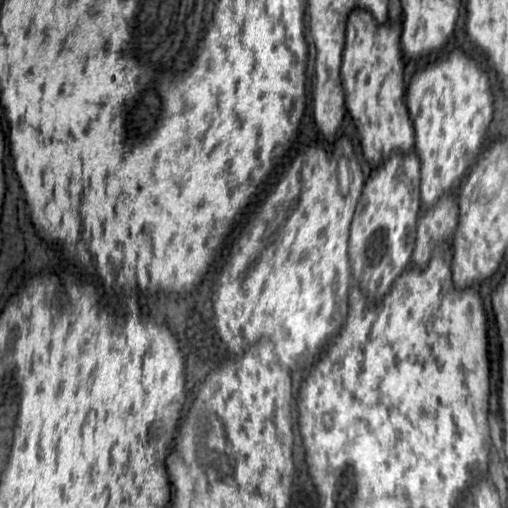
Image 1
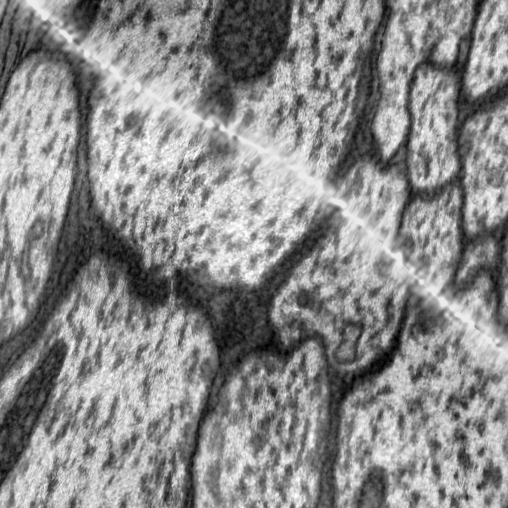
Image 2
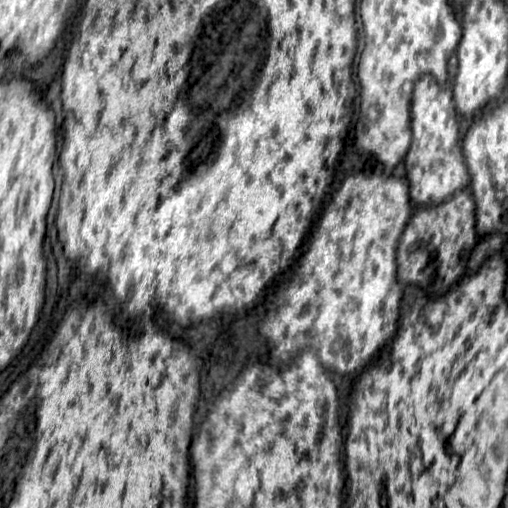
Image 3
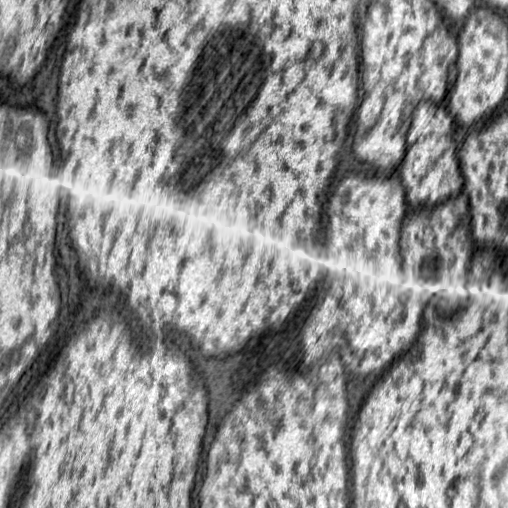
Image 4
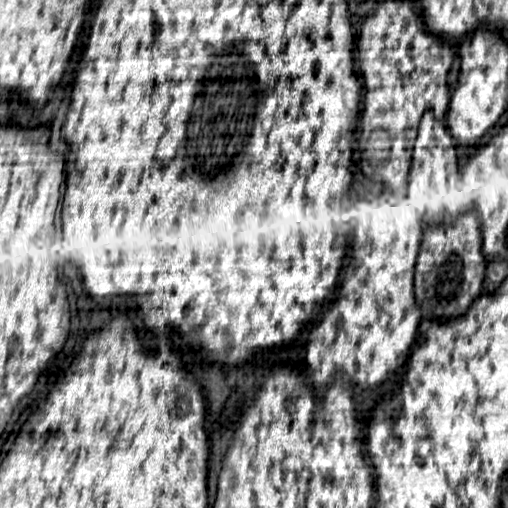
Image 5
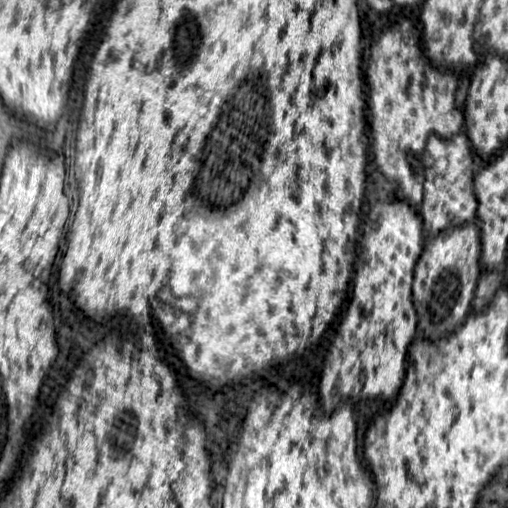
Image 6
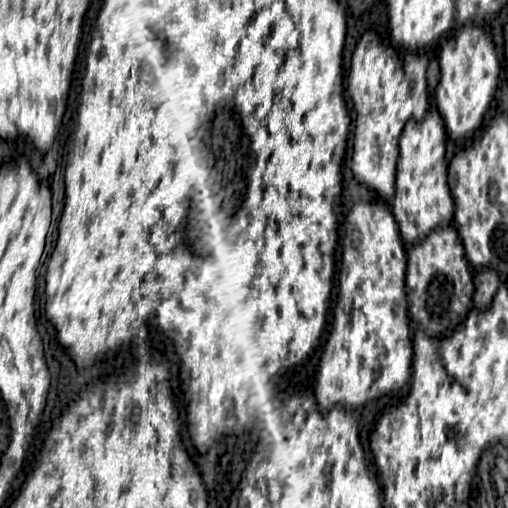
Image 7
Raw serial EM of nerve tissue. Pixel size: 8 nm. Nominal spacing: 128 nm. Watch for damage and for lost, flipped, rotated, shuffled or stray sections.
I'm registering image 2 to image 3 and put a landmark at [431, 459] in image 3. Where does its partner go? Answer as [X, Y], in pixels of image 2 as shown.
[446, 476]

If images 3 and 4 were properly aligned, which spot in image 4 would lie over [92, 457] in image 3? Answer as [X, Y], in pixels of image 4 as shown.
[98, 465]

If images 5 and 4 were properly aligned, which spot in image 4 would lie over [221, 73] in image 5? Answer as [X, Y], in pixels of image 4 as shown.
[228, 79]

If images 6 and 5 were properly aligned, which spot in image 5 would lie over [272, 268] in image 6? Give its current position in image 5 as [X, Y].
[274, 271]

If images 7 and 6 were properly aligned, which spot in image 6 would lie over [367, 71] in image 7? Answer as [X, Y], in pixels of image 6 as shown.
[396, 92]

